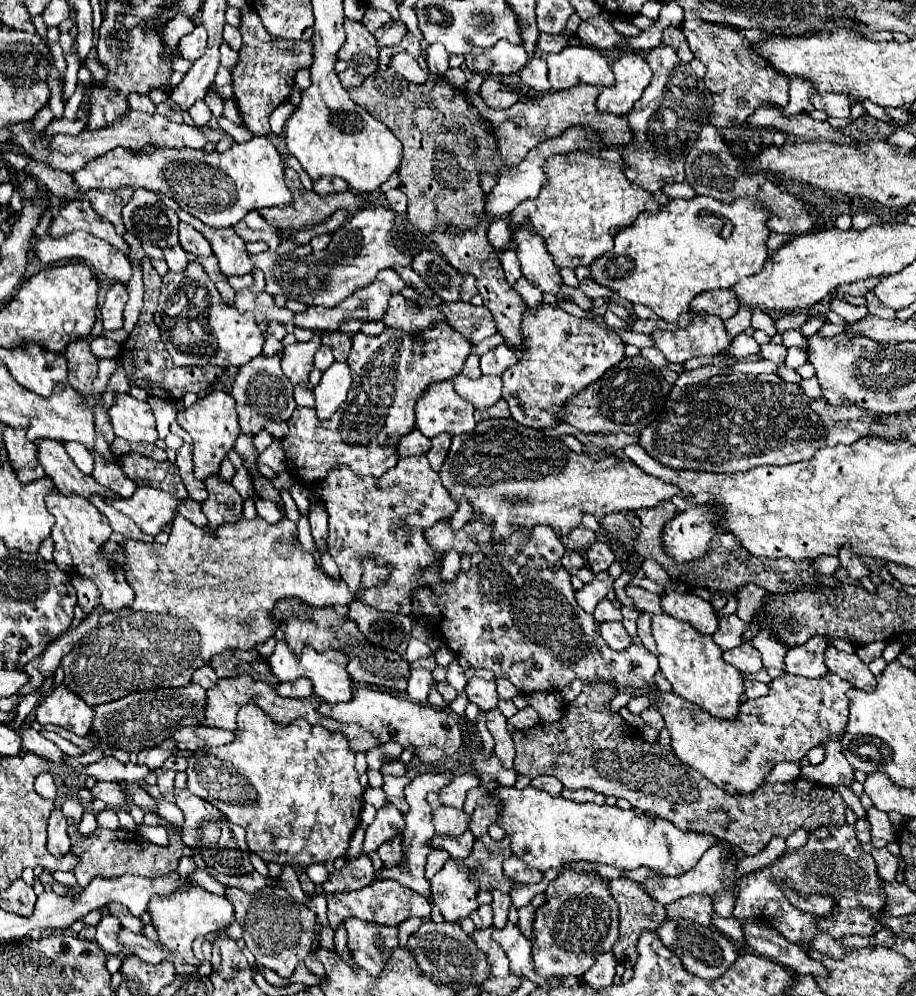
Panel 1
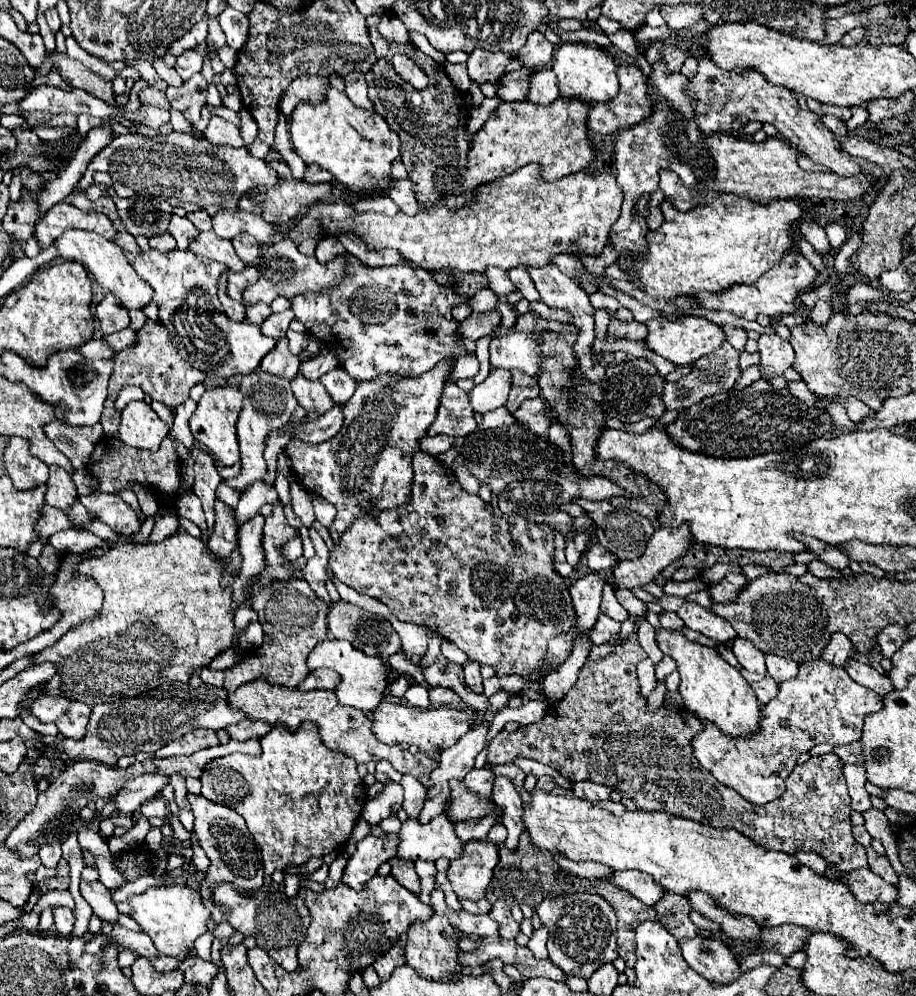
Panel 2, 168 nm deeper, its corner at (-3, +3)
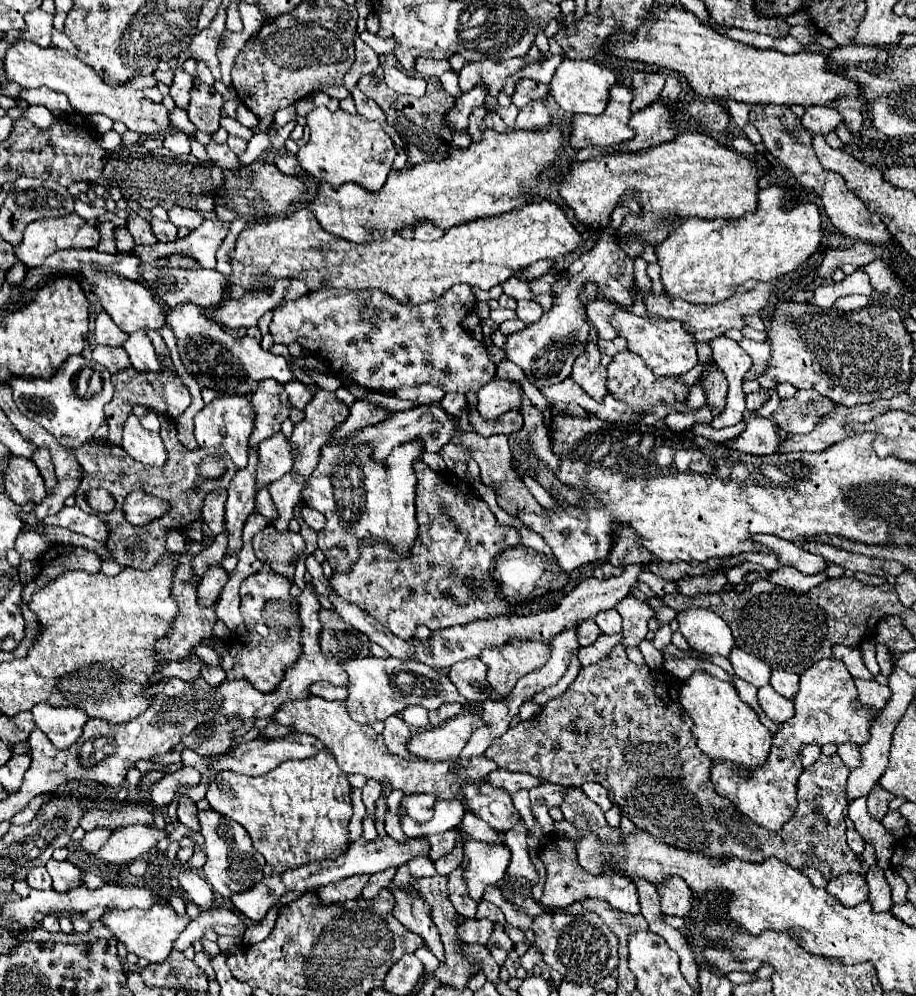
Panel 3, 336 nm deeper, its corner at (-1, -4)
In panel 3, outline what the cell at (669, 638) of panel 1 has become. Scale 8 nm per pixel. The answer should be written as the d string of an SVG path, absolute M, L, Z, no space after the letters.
M694 672L682 684L680 704L694 722L692 734L696 738L698 748L706 756L710 756L714 764L720 760L730 760L734 764L734 774L748 776L752 770L766 762L772 746L772 736L760 724L758 714L740 700L736 688L730 682L712 678L706 672Z

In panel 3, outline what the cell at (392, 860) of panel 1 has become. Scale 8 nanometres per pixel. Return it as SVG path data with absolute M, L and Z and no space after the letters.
M400 888L394 890L394 898L396 898L396 908L394 908L394 916L414 934L418 934L424 944L428 946L428 950L438 958L438 962L444 962L444 948L440 942L440 934L430 918L430 908L424 900L420 900L418 894L410 894L408 888Z

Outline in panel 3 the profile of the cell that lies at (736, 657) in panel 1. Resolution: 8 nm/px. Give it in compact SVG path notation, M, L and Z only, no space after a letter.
M740 648L732 650L730 662L732 662L732 668L734 668L736 676L750 682L750 684L754 684L756 688L762 688L762 686L770 684L770 668L766 666L766 662L746 654Z

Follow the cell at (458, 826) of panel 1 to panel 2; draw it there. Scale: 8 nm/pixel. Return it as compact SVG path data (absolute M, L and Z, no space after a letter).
M450 781L450 807L448 807L448 819L450 821L468 821L468 819L482 819L488 813L500 815L498 805L490 803L486 797L478 797L470 793L464 783Z

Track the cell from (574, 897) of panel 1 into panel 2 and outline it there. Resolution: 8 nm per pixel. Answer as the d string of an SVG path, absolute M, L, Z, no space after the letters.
M566 893L560 897L546 897L538 907L536 913L540 921L548 927L548 953L550 961L560 967L564 973L572 973L584 979L618 957L616 953L616 911L602 899L598 893Z

